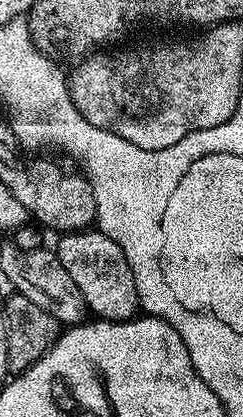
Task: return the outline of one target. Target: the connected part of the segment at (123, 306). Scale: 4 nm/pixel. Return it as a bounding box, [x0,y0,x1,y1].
[54,231,140,321]

